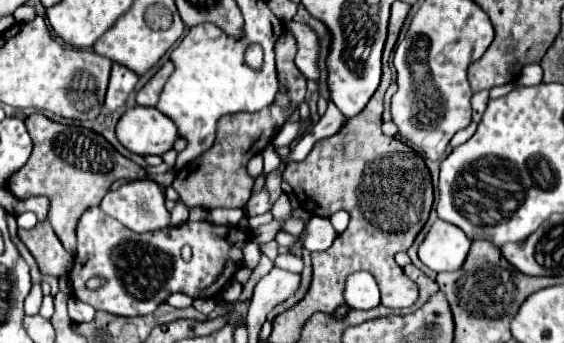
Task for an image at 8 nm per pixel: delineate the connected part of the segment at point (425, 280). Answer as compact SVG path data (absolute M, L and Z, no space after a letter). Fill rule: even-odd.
M408 264L408 266L404 268L404 272L406 272L412 280L416 280L416 284L418 284L418 288L420 288L420 298L418 298L418 302L414 304L414 310L418 310L420 306L424 306L424 304L438 292L438 284L436 284L432 278L428 278L424 272L422 272L422 276L418 276L418 274L414 274L412 270L416 270L414 264Z

